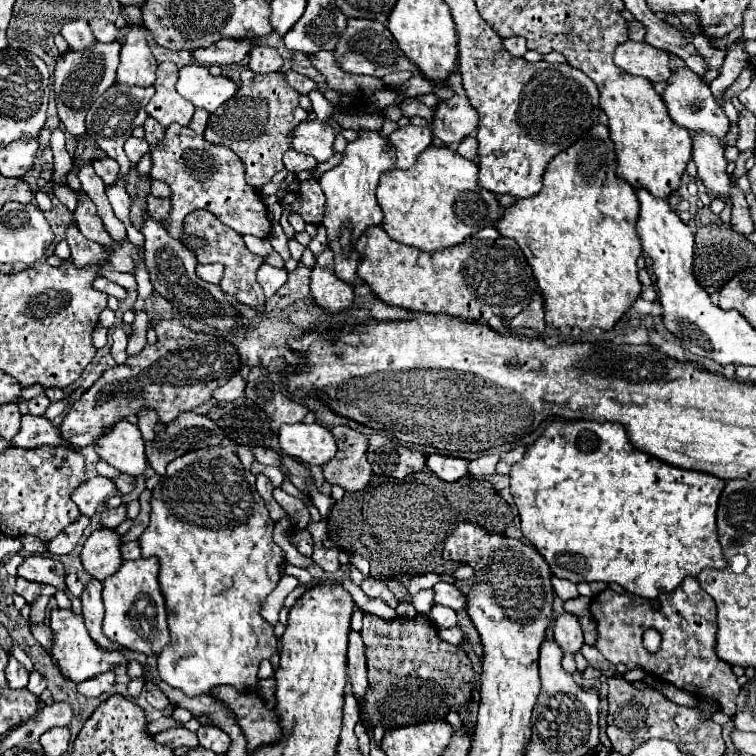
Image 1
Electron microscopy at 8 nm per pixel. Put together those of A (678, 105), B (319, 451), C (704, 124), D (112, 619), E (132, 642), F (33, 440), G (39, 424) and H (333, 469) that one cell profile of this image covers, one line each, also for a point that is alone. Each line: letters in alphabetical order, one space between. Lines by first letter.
A C
B
D E
F G
H

